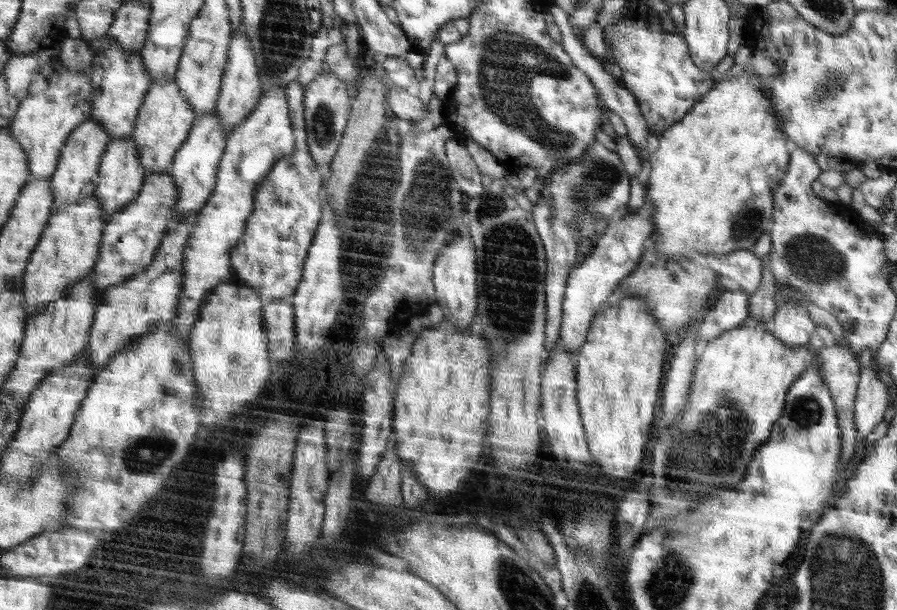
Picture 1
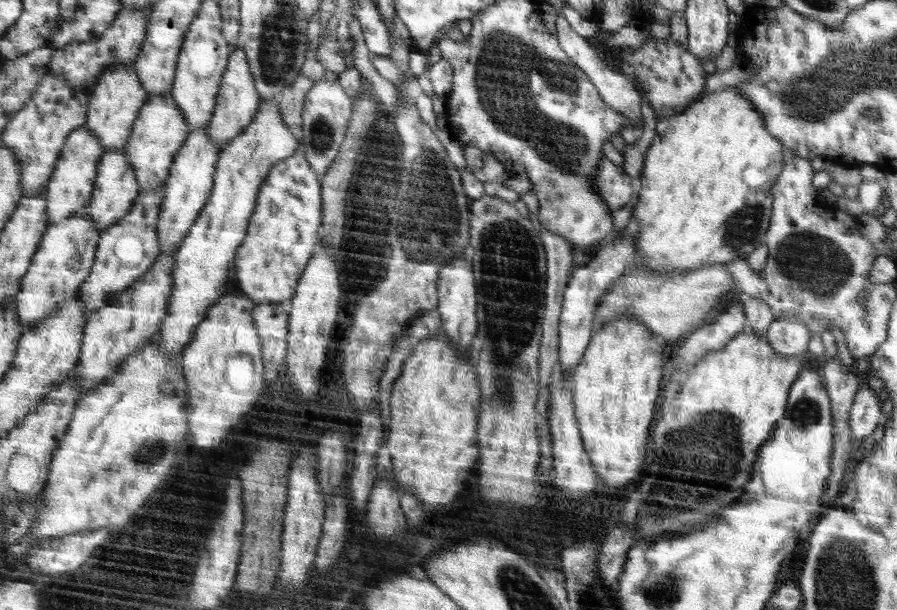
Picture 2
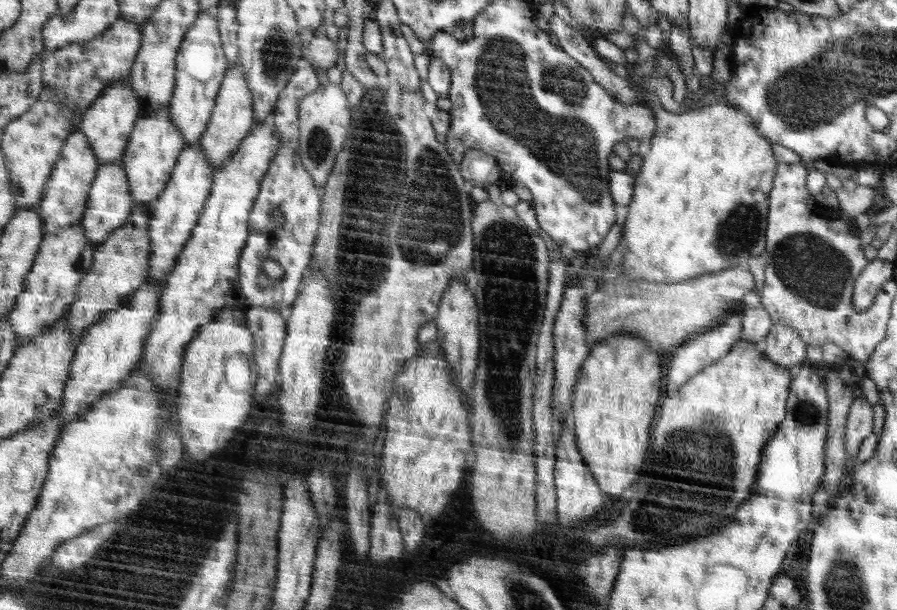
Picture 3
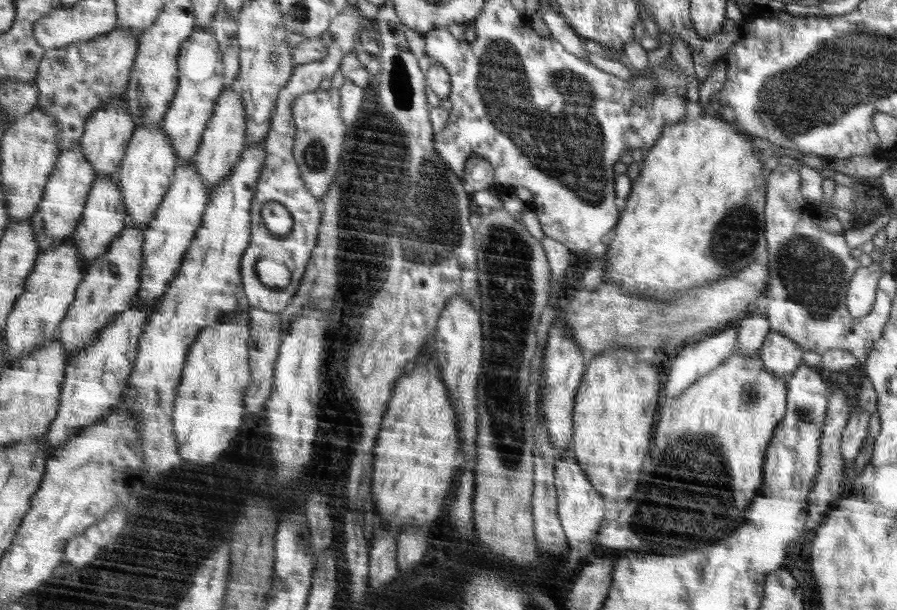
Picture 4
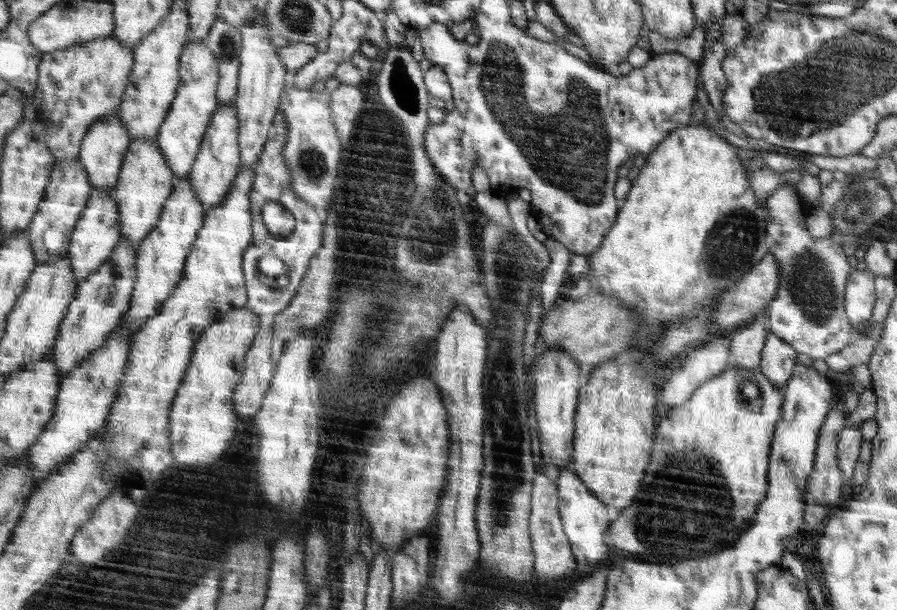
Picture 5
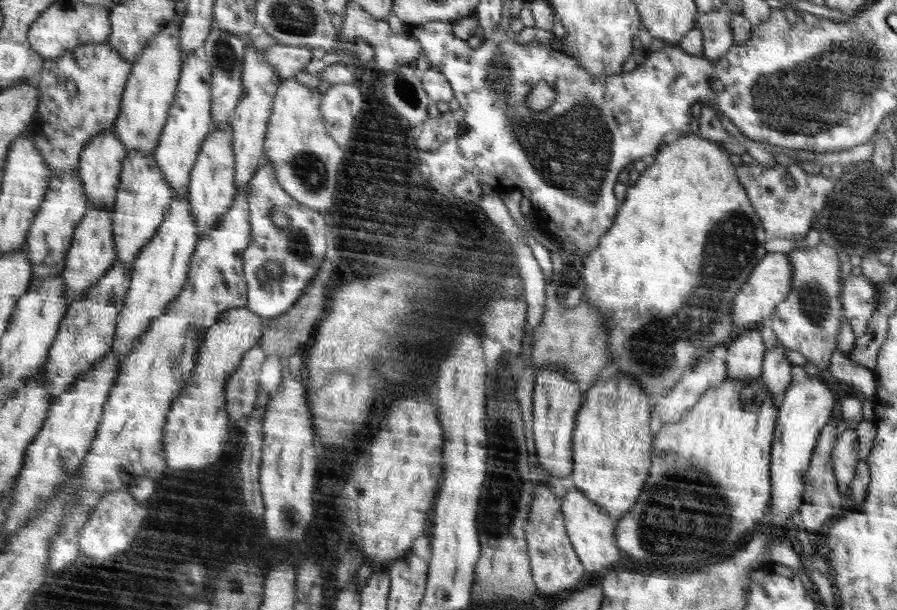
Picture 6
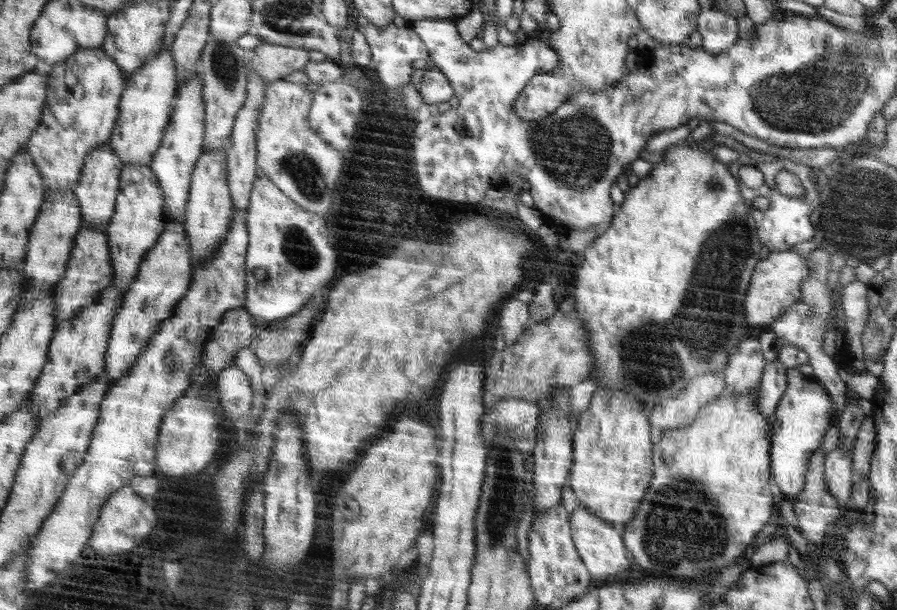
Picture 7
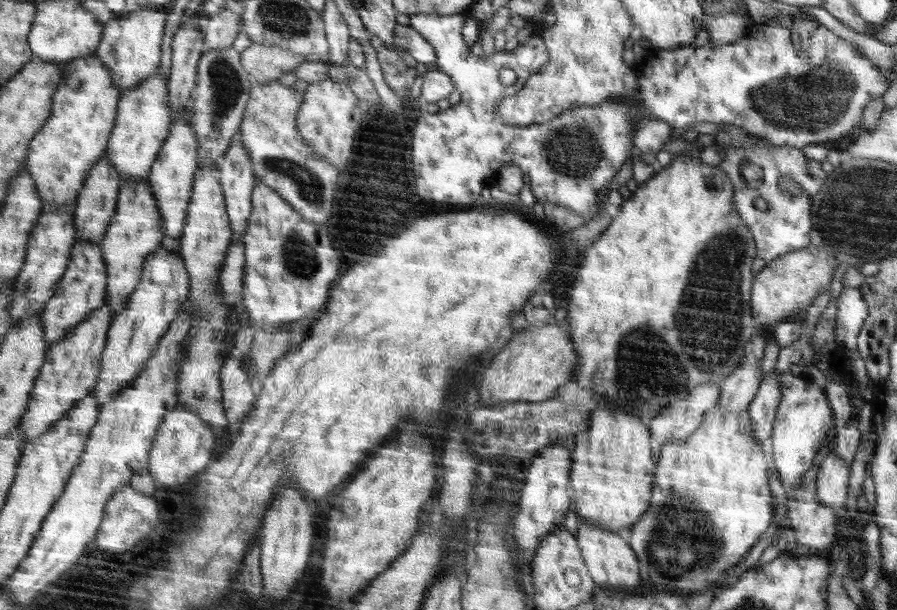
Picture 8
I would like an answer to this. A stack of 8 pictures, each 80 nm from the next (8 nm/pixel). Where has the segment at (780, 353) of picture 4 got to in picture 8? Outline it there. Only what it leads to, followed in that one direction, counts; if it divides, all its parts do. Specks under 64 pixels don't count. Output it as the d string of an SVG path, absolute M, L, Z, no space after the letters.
M779 372L764 376L757 394L748 405L747 411L753 428L753 435L761 443L772 439L778 405L781 402Z

